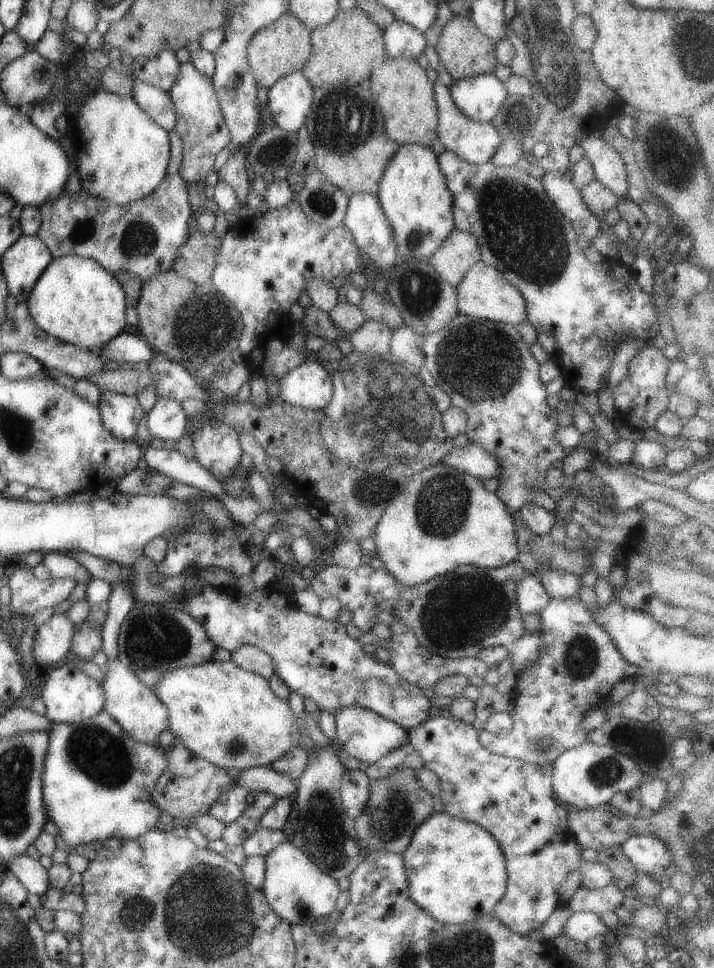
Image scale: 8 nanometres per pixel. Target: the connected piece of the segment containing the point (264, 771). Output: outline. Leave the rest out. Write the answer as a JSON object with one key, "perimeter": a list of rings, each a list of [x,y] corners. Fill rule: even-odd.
{"perimeter":[[[271,766],[241,769],[239,777],[236,778],[236,785],[248,792],[267,792],[278,798],[292,798],[297,788],[297,782],[286,774],[276,772]]]}

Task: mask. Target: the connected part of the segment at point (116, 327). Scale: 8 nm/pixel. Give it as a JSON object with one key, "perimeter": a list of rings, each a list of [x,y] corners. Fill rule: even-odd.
{"perimeter":[[[80,255],[53,258],[36,280],[25,303],[36,326],[48,336],[89,351],[129,329],[122,285],[98,261]]]}

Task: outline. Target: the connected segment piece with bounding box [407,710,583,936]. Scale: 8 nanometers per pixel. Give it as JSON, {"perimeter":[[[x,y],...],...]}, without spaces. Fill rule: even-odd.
{"perimeter":[[[444,710],[411,728],[407,736],[407,743],[420,752],[423,768],[432,770],[440,780],[438,797],[443,812],[479,824],[500,845],[506,860],[507,887],[506,894],[491,914],[516,934],[527,936],[532,930],[541,929],[550,914],[557,908],[566,906],[572,894],[581,886],[583,848],[567,829],[567,804],[561,803],[552,792],[552,766],[538,766],[490,752],[480,743],[478,730],[473,725],[452,718]]]}

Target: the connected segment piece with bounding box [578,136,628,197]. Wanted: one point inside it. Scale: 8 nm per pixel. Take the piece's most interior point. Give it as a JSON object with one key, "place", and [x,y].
{"place":[609,169]}

